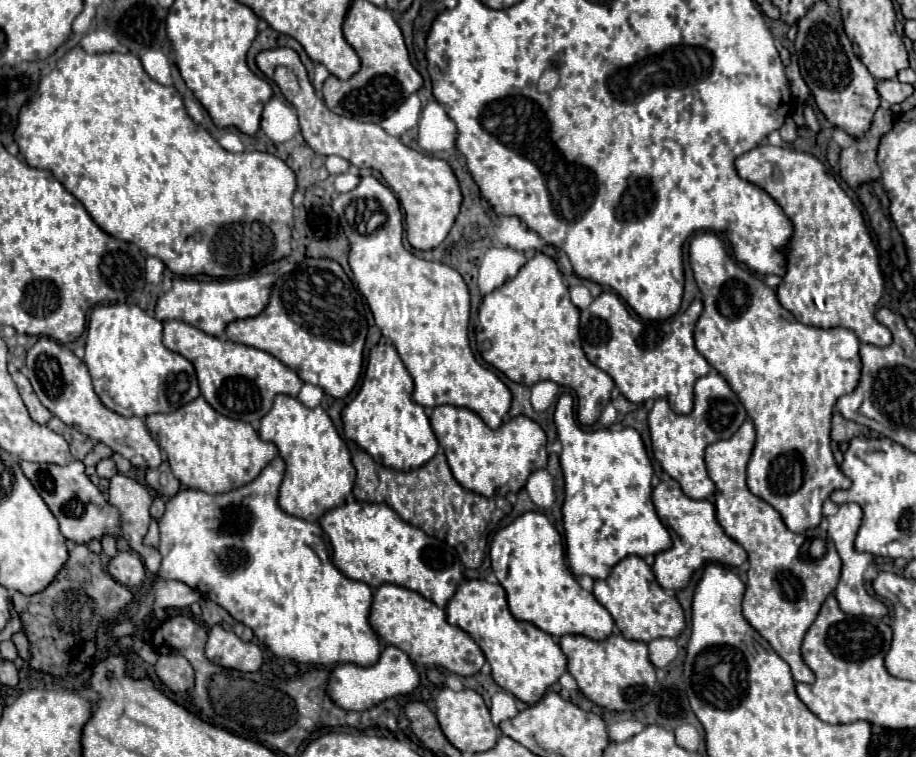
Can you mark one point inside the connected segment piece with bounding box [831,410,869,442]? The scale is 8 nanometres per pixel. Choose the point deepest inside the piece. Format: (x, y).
(842, 430)

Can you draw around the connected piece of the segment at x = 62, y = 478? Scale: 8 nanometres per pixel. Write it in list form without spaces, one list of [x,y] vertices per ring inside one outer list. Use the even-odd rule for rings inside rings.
[[[21,460],[21,470],[27,476],[27,480],[35,486],[39,496],[45,500],[53,516],[57,518],[59,530],[69,542],[85,544],[91,538],[101,538],[107,532],[113,534],[115,538],[119,536],[119,524],[121,524],[119,512],[115,512],[115,508],[107,504],[99,488],[87,478],[83,462],[73,460],[67,466],[57,466],[57,464],[33,464]]]

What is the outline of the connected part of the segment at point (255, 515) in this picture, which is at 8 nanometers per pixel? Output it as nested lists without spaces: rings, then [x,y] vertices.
[[[277,456],[253,482],[243,488],[213,496],[201,490],[181,490],[169,498],[167,510],[159,520],[159,552],[163,558],[159,576],[179,580],[223,606],[237,622],[249,626],[255,632],[255,638],[279,658],[323,666],[341,662],[371,666],[379,660],[379,640],[367,622],[373,598],[371,588],[343,576],[333,566],[323,534],[317,532],[315,524],[289,516],[279,508],[277,492],[283,472],[285,462]]]

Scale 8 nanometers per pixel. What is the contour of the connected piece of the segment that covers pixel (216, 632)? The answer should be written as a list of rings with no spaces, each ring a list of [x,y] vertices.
[[[213,626],[209,630],[205,656],[213,664],[239,672],[257,672],[263,662],[261,648],[257,644],[243,642],[235,632],[227,632],[221,626]]]

